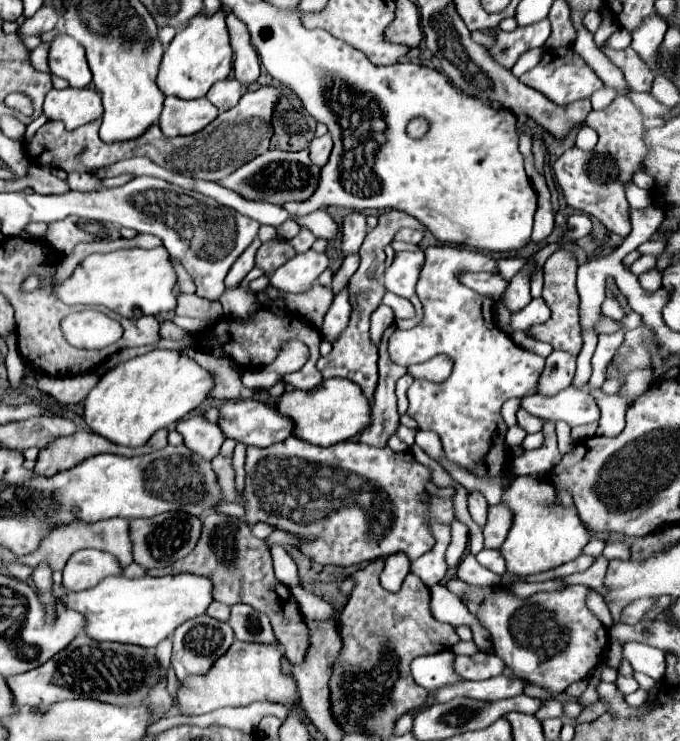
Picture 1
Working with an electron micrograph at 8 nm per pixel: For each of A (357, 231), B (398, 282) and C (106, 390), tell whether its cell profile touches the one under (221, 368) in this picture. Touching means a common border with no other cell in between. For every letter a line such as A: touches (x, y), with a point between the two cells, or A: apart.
A: apart
B: apart
C: touches (202, 368)

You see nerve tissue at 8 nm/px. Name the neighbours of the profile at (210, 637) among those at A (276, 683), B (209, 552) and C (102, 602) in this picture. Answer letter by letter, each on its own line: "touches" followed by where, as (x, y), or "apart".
A: touches (212, 663)
B: apart
C: touches (185, 622)

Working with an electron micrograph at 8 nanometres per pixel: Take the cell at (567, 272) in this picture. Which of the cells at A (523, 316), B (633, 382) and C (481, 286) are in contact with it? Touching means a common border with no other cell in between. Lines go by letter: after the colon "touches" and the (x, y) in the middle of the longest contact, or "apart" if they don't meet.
A: touches (549, 315)
B: apart
C: apart

